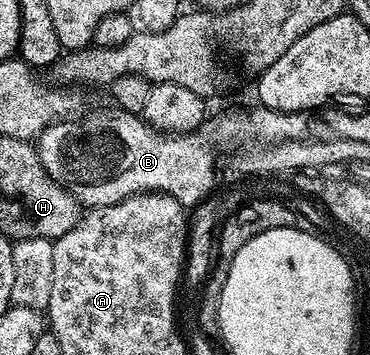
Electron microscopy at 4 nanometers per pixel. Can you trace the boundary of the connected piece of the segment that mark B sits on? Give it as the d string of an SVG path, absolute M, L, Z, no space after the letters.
M122 110L86 116L51 124L37 137L41 166L84 209L104 208L141 192L166 192L191 210L216 191L211 148L200 134L160 134L136 113Z

